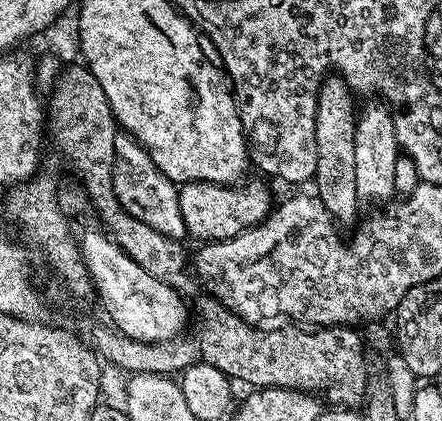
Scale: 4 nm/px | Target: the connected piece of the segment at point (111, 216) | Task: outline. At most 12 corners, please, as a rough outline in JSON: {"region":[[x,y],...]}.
{"region":[[89,68],[59,71],[54,140],[137,264],[173,288],[191,273],[183,241],[132,218],[112,178],[120,129]]}

